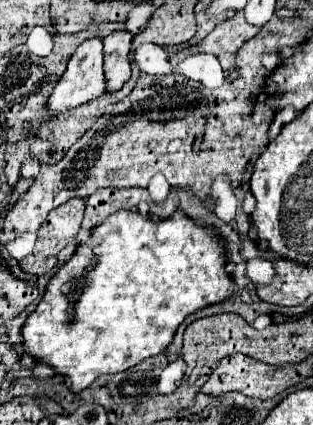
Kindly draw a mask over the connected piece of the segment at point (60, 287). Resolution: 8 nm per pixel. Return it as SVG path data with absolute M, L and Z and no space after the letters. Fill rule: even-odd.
M120 210L98 224L90 238L52 276L44 298L22 328L22 352L52 366L56 374L64 376L70 392L82 392L102 374L124 372L160 354L186 316L234 294L236 284L224 266L226 252L214 228L202 228L182 212L174 212L168 220L152 222L136 210Z

